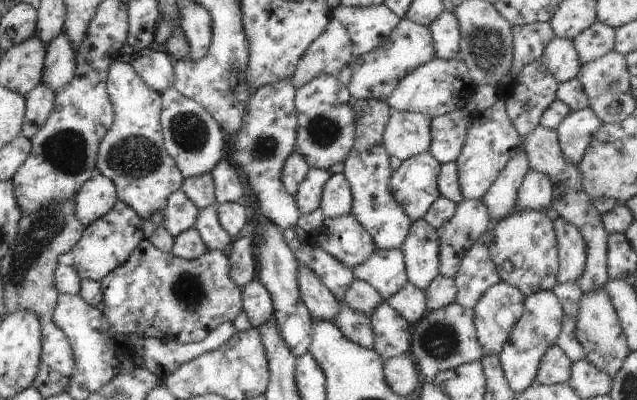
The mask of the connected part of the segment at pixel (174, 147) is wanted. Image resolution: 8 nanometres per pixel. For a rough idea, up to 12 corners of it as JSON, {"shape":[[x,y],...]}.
{"shape":[[160,92],[163,146],[183,179],[226,158],[226,137],[197,101]]}

